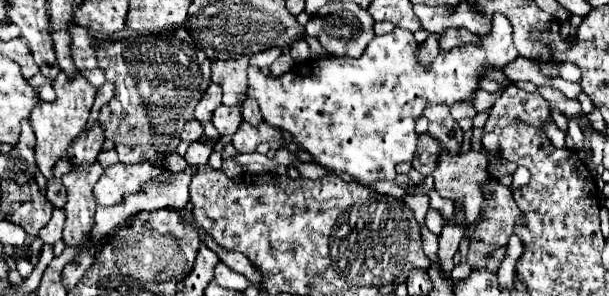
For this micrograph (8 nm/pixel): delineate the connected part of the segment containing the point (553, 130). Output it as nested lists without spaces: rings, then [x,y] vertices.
[[[554,123],[548,127],[546,135],[548,135],[548,139],[552,141],[554,147],[566,147],[566,137],[564,137],[564,133],[562,133]]]

